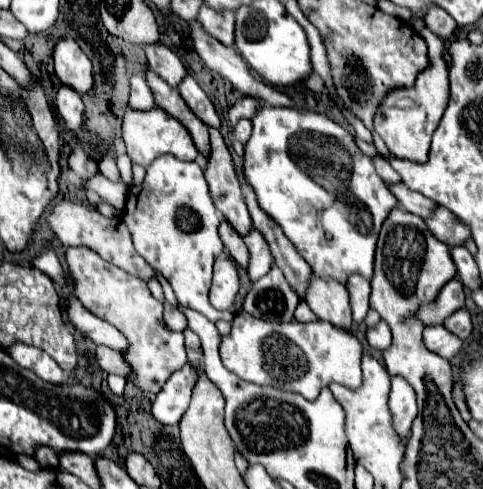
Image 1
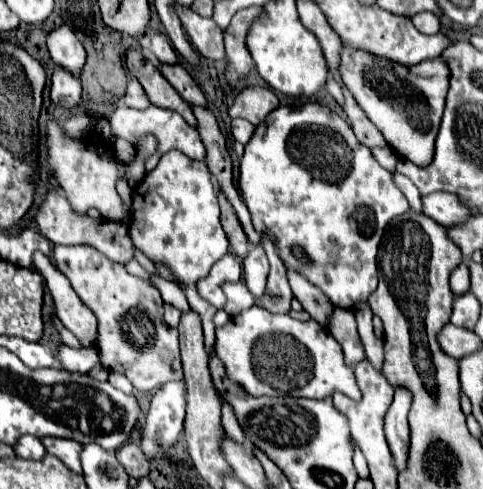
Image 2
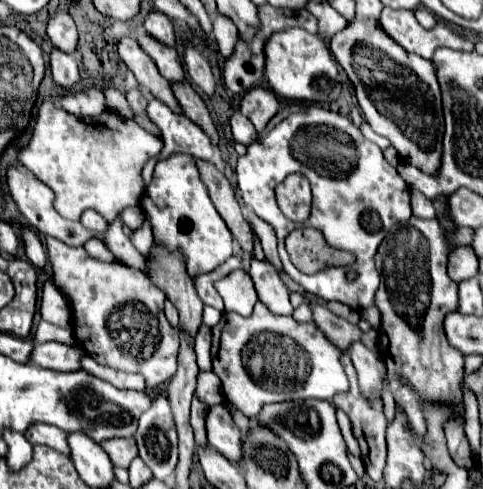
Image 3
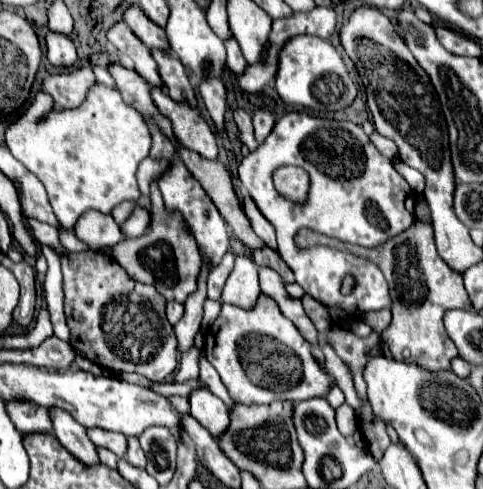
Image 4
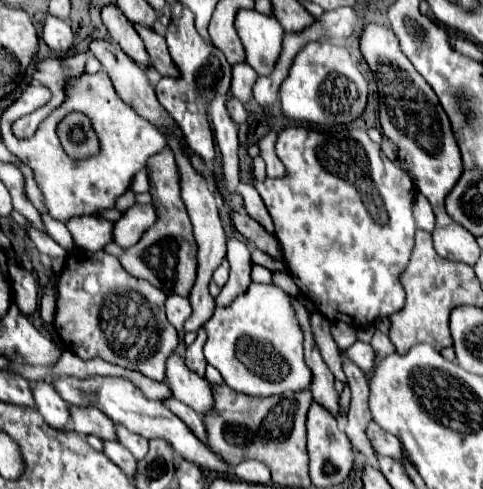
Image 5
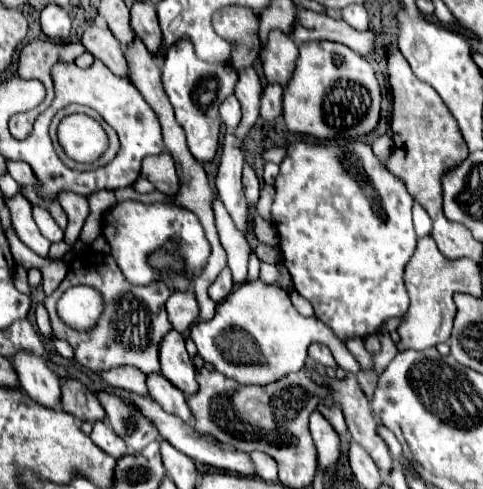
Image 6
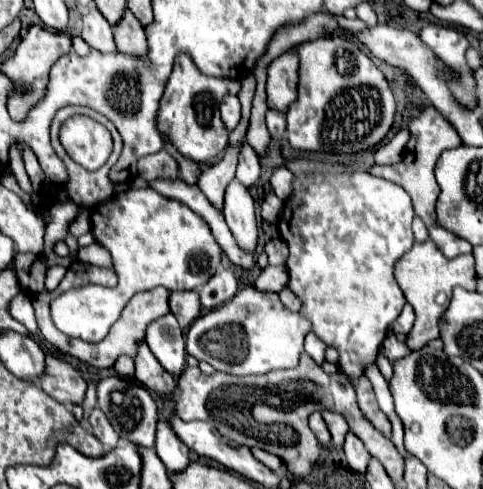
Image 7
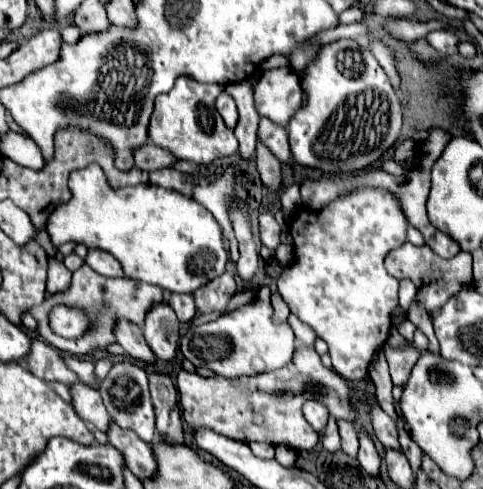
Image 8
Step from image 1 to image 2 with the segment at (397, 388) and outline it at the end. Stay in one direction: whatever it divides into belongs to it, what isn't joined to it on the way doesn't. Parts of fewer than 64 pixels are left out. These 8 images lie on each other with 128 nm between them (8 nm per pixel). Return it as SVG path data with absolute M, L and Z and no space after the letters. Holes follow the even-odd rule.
M398 388L394 392L394 402L384 420L384 432L394 456L396 470L404 470L410 452L410 424L408 424L408 410L410 410L410 392Z

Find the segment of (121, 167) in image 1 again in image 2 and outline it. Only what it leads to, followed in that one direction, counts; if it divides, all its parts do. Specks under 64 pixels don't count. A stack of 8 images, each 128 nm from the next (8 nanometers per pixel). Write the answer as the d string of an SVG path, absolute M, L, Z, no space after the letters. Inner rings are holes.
M117 138L114 143L114 155L122 162L131 162L134 158L133 146L124 139Z

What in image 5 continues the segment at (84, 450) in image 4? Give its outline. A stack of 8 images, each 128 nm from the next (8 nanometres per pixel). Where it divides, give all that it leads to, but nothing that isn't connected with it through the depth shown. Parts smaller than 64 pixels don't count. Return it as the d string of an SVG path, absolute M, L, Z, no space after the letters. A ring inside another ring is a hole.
M36 380L32 384L32 392L34 392L34 400L36 400L38 412L44 416L44 420L52 428L58 428L58 430L70 428L70 422L68 422L68 418L70 418L68 404L60 398L60 394L52 386L52 382L48 382L48 380Z

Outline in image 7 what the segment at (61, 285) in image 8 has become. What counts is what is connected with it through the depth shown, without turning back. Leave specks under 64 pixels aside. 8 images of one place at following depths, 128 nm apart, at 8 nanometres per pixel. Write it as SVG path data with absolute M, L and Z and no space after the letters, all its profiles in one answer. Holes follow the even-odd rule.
M54 266L46 272L46 290L54 290L58 286L58 282L64 278L67 268L62 266Z

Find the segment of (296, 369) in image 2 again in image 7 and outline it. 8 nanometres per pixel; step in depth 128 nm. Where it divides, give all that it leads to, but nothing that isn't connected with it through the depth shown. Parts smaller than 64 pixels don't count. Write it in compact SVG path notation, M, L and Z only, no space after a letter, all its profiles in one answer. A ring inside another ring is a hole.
M246 286L228 304L222 304L190 324L186 334L186 352L196 360L212 364L218 372L232 376L266 374L276 368L296 368L298 356L304 350L302 340L306 332L310 332L310 324L298 312L278 312L280 304L278 294L258 292L252 286Z

